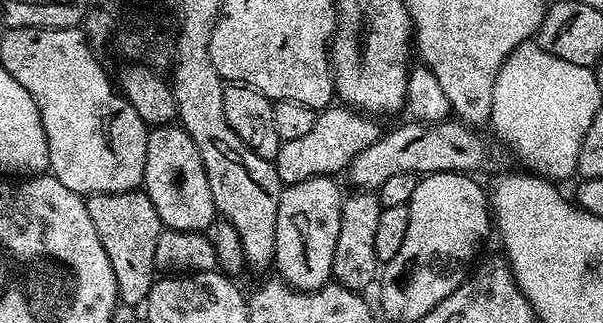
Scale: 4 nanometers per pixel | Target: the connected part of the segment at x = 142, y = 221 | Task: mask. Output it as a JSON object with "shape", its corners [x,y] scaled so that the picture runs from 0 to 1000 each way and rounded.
{"shape":[[[229,582],[196,601],[146,604],[141,641],[151,656],[151,693],[158,693],[158,718],[164,718],[177,805],[184,805],[184,833],[191,839],[196,926],[206,944],[209,935],[232,950],[257,870],[257,768],[270,709],[257,632],[250,632],[239,585]]]}

